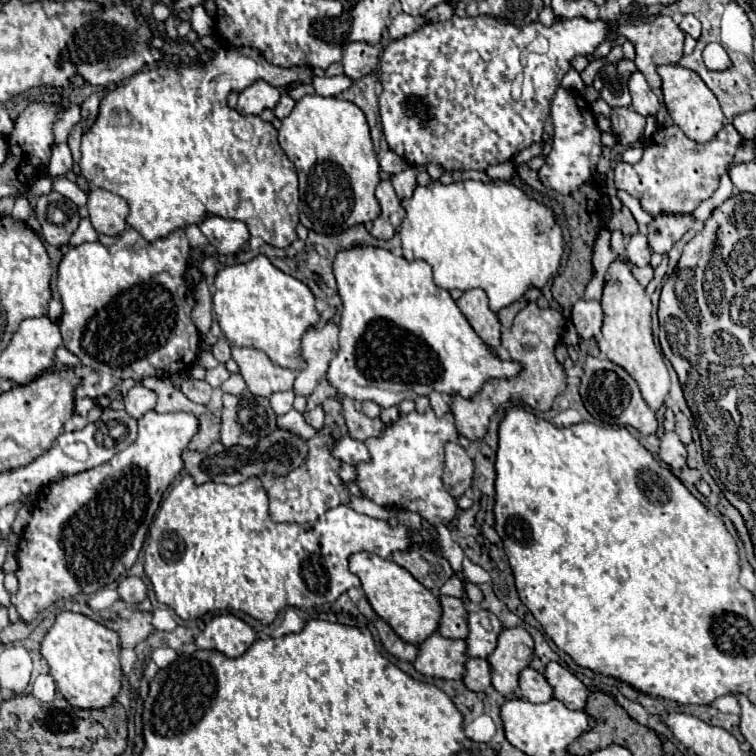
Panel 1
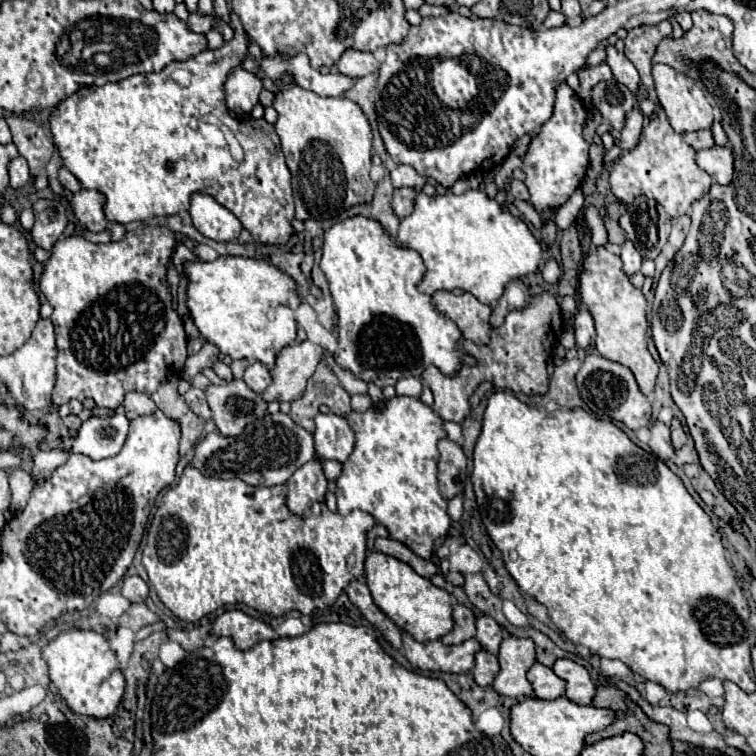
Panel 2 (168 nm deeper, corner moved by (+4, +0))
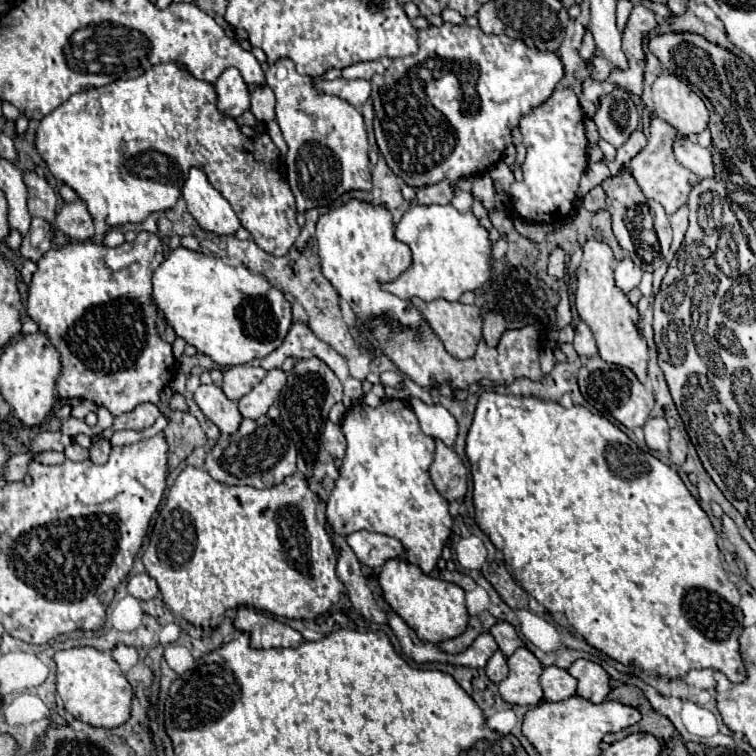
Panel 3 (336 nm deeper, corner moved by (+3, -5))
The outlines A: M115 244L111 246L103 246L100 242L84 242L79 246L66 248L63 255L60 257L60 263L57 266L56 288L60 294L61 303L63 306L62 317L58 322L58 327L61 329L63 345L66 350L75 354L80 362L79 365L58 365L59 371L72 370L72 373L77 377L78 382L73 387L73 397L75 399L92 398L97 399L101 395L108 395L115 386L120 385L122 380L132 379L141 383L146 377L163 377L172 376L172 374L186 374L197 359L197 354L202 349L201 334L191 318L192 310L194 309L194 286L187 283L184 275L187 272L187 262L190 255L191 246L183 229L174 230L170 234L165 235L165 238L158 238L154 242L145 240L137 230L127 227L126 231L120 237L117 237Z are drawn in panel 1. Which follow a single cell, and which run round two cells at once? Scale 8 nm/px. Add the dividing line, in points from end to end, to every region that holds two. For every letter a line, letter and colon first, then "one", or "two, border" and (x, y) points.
A: one

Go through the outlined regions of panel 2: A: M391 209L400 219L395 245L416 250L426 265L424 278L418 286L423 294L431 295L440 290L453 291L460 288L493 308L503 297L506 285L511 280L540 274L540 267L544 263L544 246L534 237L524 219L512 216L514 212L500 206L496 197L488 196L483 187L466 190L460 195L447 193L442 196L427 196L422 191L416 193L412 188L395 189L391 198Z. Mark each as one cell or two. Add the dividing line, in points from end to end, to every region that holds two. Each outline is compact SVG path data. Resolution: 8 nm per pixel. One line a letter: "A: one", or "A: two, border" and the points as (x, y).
A: two, border (417, 193), (412, 211), (400, 220)

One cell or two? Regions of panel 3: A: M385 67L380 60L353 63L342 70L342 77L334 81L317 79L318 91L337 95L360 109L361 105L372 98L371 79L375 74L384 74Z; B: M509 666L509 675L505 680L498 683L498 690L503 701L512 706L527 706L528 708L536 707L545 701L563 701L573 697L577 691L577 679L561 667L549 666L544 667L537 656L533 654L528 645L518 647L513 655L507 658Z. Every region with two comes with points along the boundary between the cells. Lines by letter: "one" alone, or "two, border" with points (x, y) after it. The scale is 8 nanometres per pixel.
A: two, border (342, 77), (350, 79), (364, 78), (368, 80)
B: two, border (544, 667), (539, 675), (539, 683), (544, 699)

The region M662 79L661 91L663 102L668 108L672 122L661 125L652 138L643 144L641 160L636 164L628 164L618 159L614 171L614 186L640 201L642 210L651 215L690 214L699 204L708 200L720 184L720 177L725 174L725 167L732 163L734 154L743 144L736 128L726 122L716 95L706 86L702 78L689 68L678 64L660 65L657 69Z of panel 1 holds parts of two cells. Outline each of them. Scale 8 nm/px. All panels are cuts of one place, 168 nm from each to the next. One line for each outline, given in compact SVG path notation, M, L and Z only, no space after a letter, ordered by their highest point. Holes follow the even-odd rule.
M678 64L660 65L657 69L662 79L661 91L663 102L668 108L671 121L675 123L690 140L705 143L712 140L725 126L726 119L716 95L706 86L702 78L689 68Z
M673 122L666 125L661 125L652 138L643 144L643 154L641 160L636 164L628 164L618 159L614 171L614 186L616 190L622 190L637 198L640 201L642 210L651 215L658 215L659 213L666 214L690 214L699 204L708 200L720 184L720 177L725 174L725 167L732 163L734 154L743 144L743 138L740 137L736 128L725 123L720 132L705 143L694 142L690 140L682 130Z

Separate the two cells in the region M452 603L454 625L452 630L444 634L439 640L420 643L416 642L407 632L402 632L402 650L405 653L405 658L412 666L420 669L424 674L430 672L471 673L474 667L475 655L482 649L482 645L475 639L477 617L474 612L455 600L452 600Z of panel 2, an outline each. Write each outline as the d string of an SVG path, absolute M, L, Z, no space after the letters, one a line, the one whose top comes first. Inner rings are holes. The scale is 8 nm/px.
M452 600L453 622L452 630L439 638L445 645L457 645L476 635L476 620L471 609L464 604Z
M402 632L403 652L408 662L424 674L446 672L451 674L471 673L475 655L482 645L469 638L457 645L445 645L439 640L427 643L416 642L410 634Z

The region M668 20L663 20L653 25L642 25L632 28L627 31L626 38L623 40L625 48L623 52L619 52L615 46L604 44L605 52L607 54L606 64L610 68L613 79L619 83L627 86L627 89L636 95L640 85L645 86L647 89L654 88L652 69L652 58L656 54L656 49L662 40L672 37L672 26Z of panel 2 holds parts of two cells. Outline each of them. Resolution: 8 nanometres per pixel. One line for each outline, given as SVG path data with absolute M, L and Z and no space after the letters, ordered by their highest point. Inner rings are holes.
M668 20L653 25L642 25L627 31L623 40L623 54L634 64L640 76L641 85L647 89L654 88L652 58L662 40L672 37L672 26Z
M604 44L605 52L607 54L606 64L610 68L613 79L619 83L627 86L627 89L636 95L638 87L641 85L638 70L634 64L626 58L623 52L619 52L615 46Z

